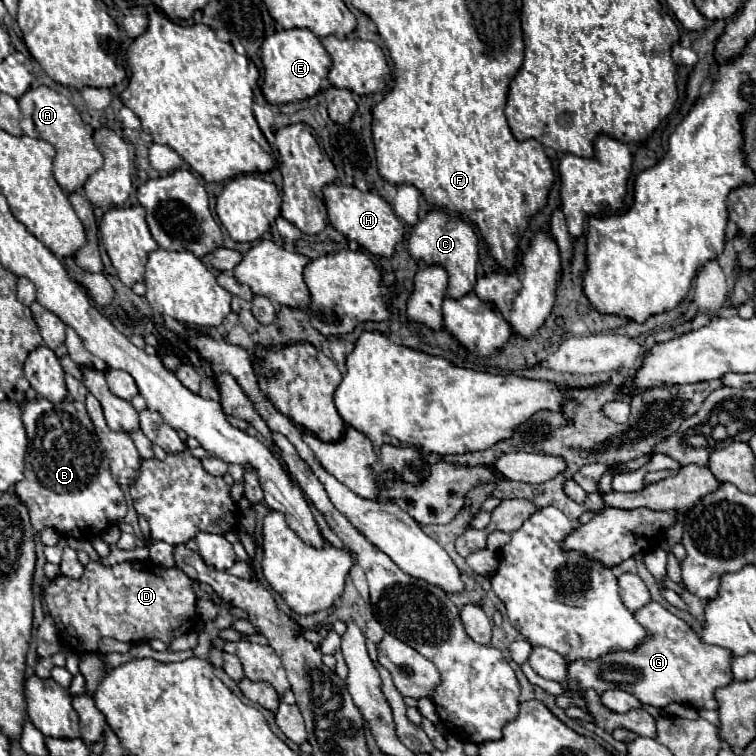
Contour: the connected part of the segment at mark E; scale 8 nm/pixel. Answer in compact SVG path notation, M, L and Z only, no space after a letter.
M280 30L268 36L260 48L264 64L262 92L270 104L288 104L312 98L320 90L320 82L328 76L332 60L320 40L310 30Z

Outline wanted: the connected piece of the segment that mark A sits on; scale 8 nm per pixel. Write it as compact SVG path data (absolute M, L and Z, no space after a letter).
M38 86L38 88L28 90L22 98L18 98L18 104L22 110L24 134L42 138L56 148L54 178L60 184L60 188L66 194L78 192L86 184L90 174L94 174L102 166L102 154L94 146L90 126L82 122L80 114L76 112L76 108L70 104L70 100L66 96L58 94L56 90L52 90L48 86Z

